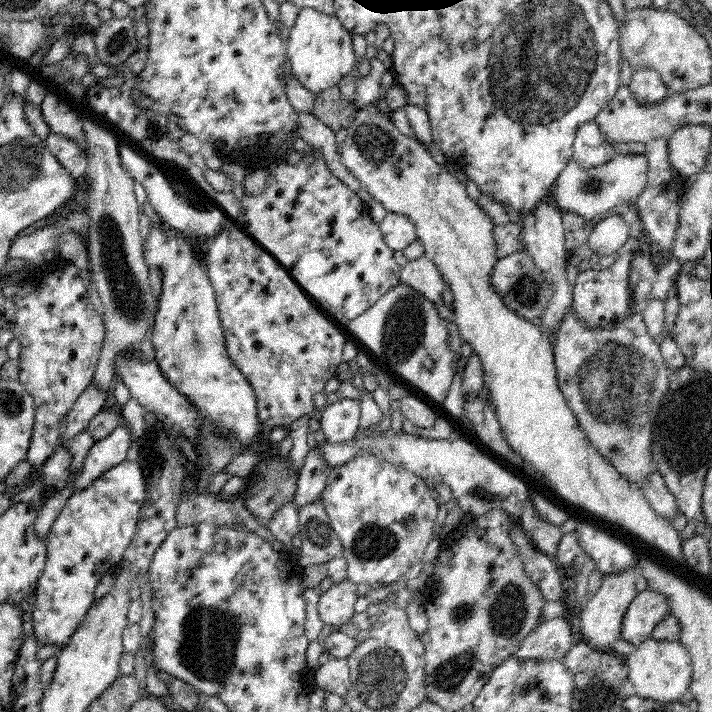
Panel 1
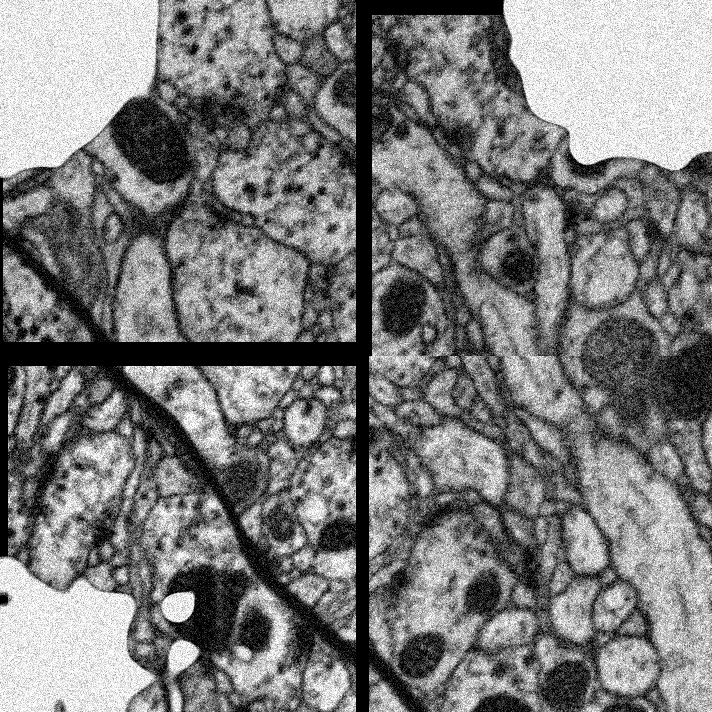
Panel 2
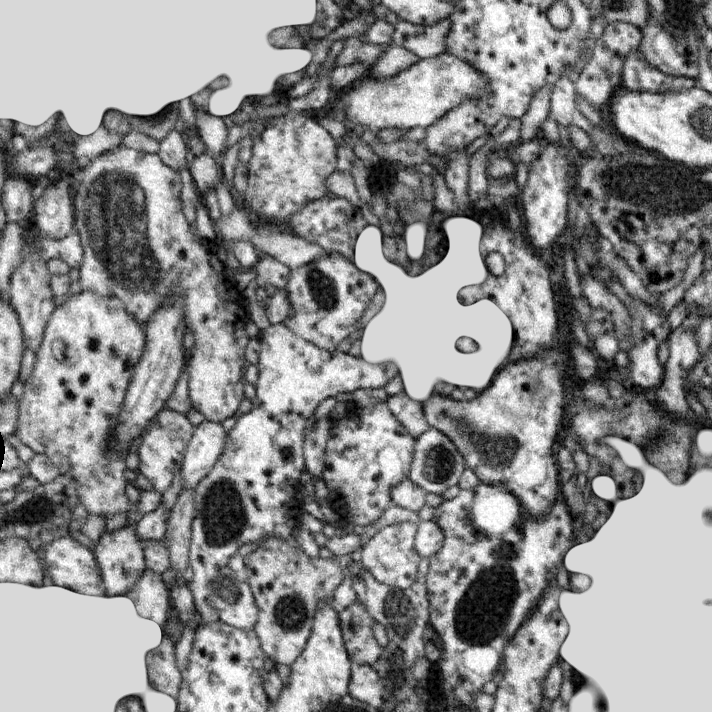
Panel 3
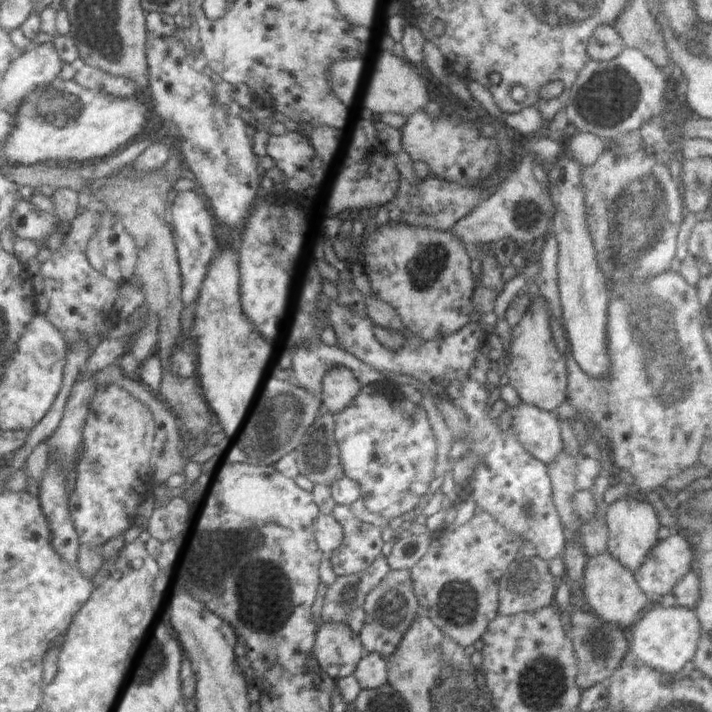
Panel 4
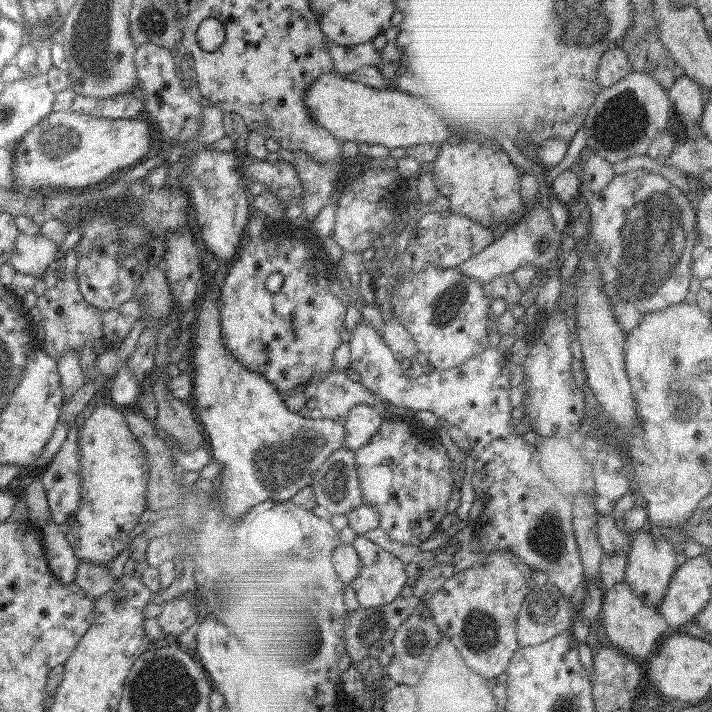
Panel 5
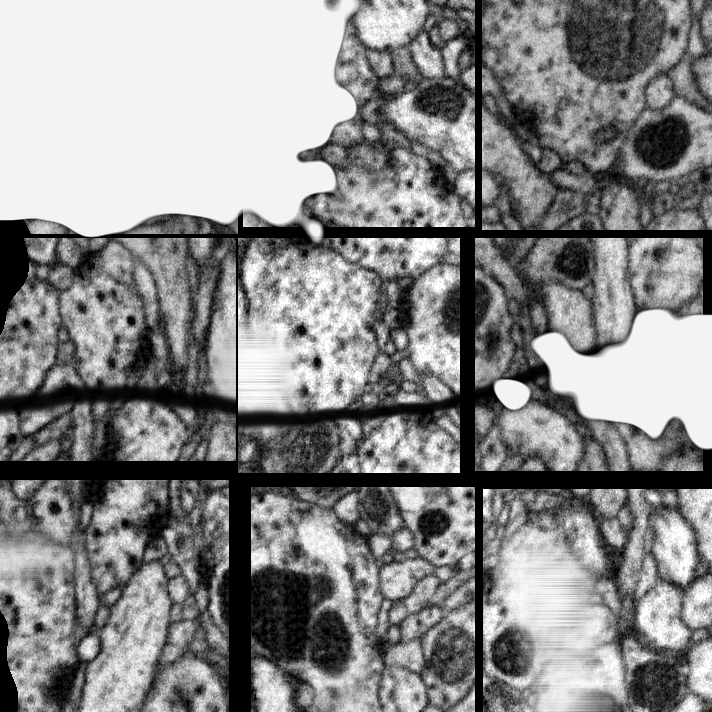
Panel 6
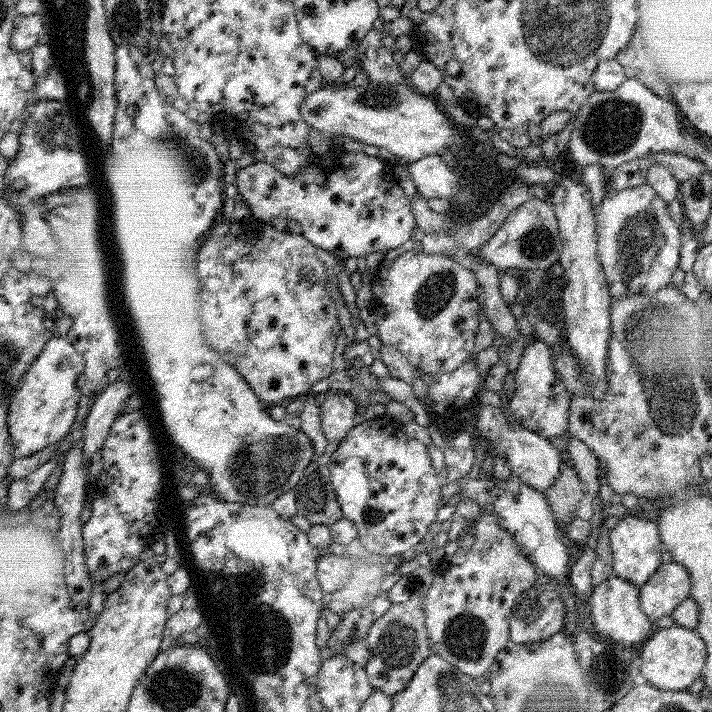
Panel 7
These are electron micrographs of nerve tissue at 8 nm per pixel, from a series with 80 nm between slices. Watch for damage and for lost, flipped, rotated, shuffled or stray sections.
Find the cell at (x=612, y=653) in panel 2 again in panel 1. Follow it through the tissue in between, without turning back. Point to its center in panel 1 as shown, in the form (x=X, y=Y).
(x=661, y=671)

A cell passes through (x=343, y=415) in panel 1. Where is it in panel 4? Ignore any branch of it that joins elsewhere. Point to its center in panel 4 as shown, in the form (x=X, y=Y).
(x=341, y=385)

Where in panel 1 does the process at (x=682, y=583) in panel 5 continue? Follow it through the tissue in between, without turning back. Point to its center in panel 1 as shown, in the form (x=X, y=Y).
(x=649, y=609)

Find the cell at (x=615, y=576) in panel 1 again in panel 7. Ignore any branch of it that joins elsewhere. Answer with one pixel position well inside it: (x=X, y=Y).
(x=615, y=608)

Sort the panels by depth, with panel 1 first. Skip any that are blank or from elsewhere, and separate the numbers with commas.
1, 2, 6, 7, 4, 5, 3

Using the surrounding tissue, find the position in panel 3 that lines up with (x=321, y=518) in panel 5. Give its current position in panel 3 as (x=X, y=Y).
(x=452, y=499)

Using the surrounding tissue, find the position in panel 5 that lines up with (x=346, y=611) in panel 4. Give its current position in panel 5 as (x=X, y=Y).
(x=369, y=644)

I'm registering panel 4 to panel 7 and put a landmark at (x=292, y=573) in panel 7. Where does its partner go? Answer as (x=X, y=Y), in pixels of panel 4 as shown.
(x=290, y=533)

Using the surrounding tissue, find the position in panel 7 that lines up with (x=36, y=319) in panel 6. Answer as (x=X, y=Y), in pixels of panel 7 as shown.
(x=27, y=301)

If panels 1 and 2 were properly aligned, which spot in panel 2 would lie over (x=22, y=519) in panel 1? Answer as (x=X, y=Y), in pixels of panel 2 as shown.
(x=12, y=485)

